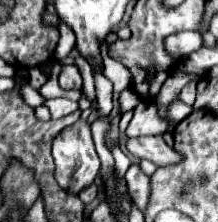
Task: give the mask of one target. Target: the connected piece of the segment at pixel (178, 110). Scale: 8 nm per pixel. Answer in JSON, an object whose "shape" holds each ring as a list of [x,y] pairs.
{"shape":[[[175,97],[175,99],[169,103],[167,115],[169,115],[169,119],[171,119],[171,121],[179,123],[179,121],[183,121],[191,111],[193,111],[193,107],[191,107],[191,105],[185,105],[179,97]]]}

